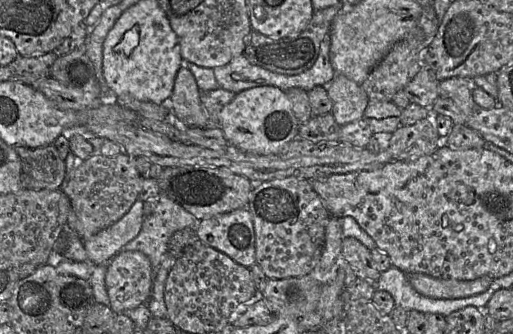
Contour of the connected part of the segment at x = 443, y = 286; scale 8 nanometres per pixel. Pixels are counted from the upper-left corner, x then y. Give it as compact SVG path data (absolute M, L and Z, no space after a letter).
M423 273L407 274L412 287L421 295L436 299L456 299L480 294L493 279L483 276L474 280L438 279Z

